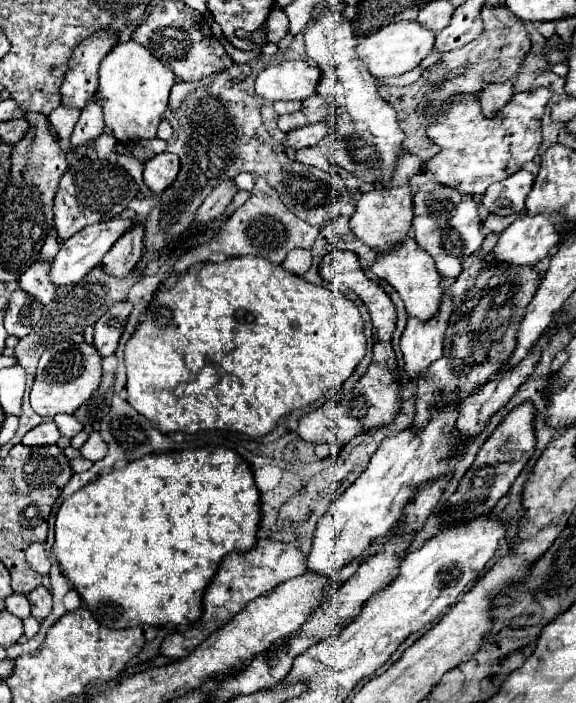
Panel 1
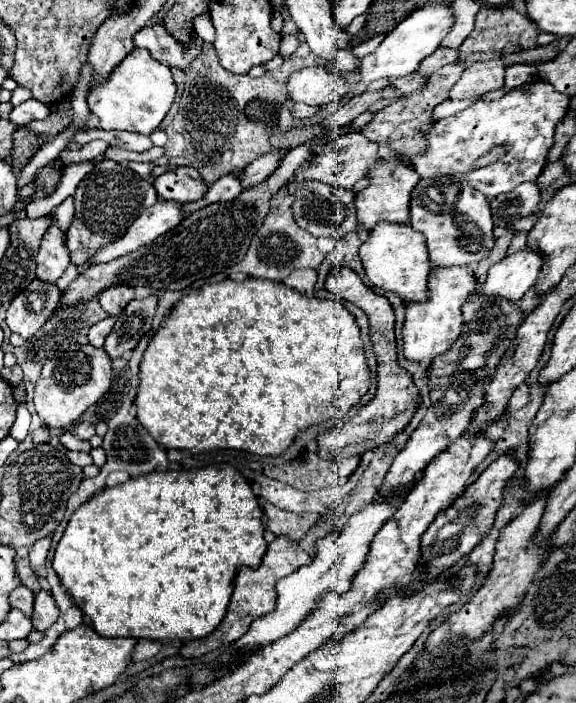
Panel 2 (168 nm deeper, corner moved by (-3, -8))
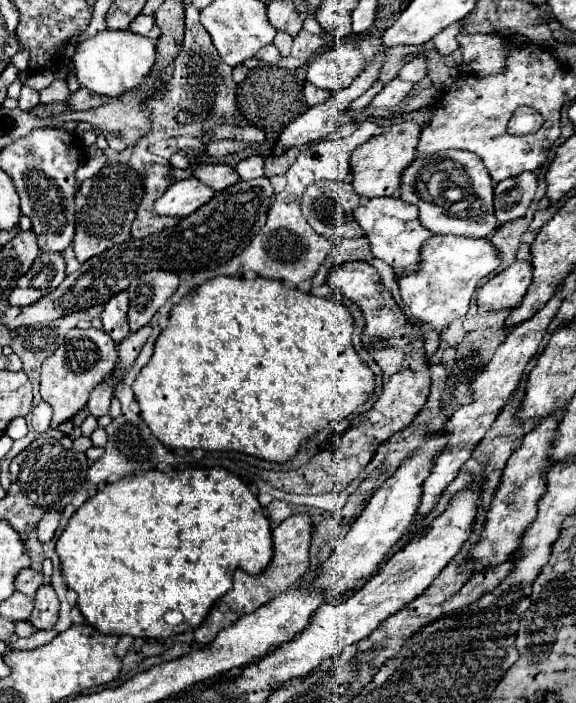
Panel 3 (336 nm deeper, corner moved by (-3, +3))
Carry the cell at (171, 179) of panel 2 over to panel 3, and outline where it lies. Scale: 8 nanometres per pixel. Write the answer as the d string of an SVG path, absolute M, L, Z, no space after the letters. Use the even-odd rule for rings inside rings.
M228 164L194 166L194 178L202 180L206 186L210 186L216 192L222 192L222 188L230 188L240 180L238 172Z

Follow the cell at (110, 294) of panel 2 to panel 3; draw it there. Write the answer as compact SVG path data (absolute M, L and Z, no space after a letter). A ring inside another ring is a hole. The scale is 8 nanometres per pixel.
M120 292L116 294L102 312L102 324L104 324L104 332L116 342L120 344L128 334L128 292Z

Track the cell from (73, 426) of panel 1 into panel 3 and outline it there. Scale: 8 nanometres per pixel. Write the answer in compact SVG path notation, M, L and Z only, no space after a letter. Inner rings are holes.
M102 380L92 392L90 392L90 400L88 400L88 410L92 416L100 418L104 414L108 414L110 410L110 402L114 398L114 382L110 380Z

